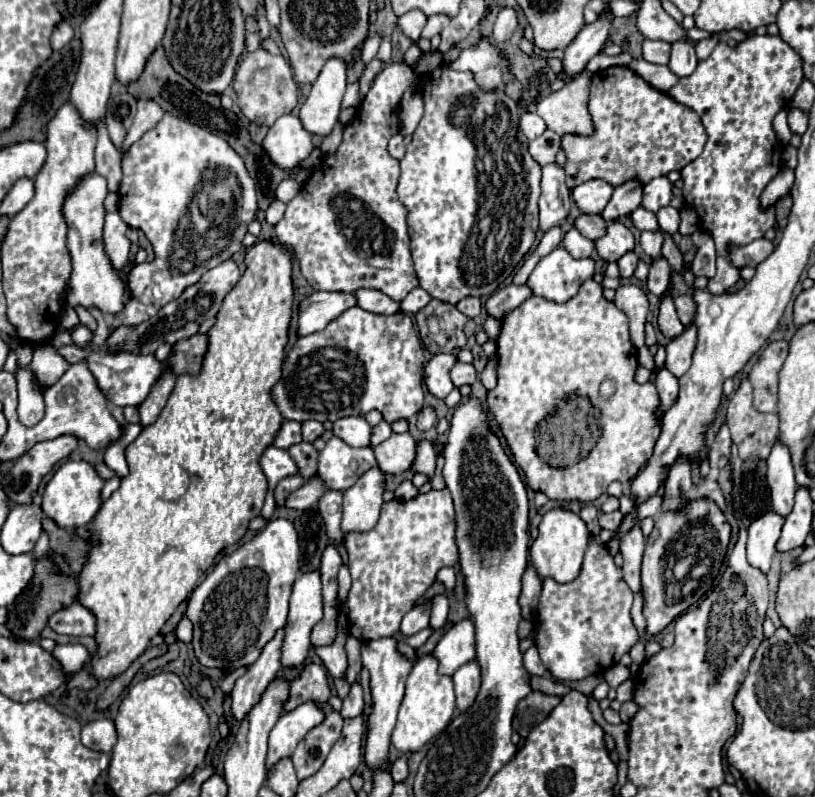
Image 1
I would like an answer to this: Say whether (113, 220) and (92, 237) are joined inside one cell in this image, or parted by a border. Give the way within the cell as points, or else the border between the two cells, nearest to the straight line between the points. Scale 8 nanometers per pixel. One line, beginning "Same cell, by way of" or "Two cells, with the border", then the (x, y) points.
Two cells, with the border (107, 213), (102, 236), (104, 250), (107, 252), (112, 268), (120, 271)

